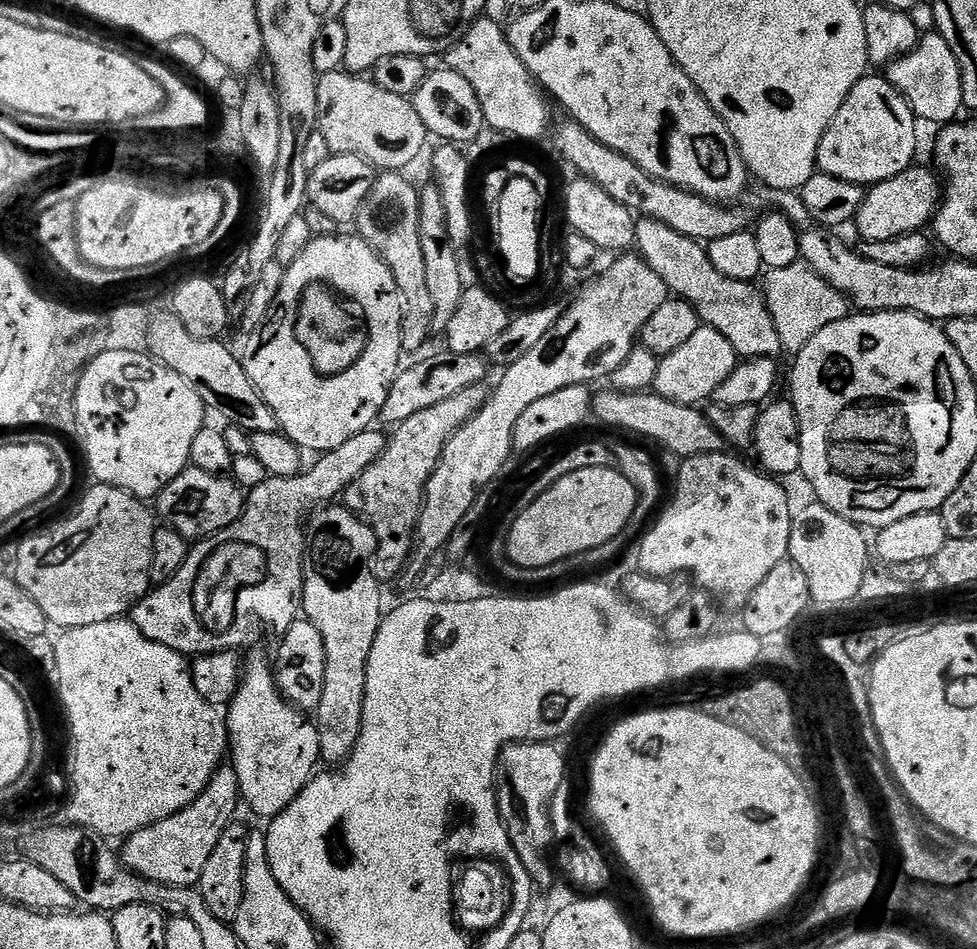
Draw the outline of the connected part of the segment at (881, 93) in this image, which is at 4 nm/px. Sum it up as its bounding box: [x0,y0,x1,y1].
[816,74,918,186]

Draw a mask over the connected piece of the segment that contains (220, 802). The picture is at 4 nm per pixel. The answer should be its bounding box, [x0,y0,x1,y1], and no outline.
[122,766,242,888]

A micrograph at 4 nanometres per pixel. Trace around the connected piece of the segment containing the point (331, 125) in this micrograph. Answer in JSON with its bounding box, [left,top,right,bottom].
[318,70,430,170]

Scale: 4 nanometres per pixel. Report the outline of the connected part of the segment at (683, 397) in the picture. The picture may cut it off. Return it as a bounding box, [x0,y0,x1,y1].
[654,326,737,405]

